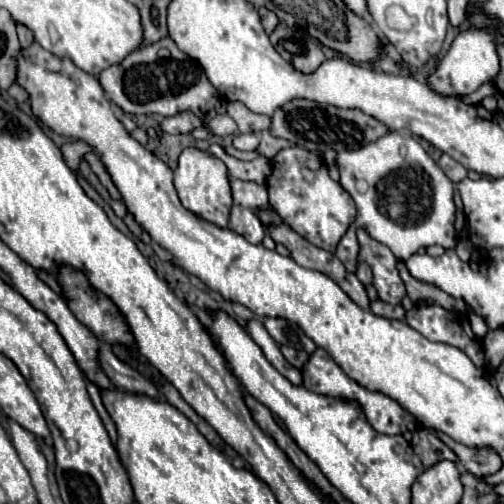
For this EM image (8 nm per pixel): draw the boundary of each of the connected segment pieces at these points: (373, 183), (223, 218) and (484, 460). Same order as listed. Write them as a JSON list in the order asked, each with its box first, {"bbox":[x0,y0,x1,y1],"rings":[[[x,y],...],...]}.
[{"bbox":[335,132,456,274],"rings":[[[388,132],[364,148],[338,152],[336,164],[340,186],[352,196],[358,210],[354,222],[338,242],[335,251],[346,272],[352,274],[356,266],[359,251],[356,228],[364,228],[378,242],[386,242],[398,260],[408,260],[418,252],[418,248],[432,244],[456,248],[456,206],[452,200],[454,184],[414,138]]]},{"bbox":[174,148,232,226],"rings":[[[184,148],[180,158],[178,158],[178,168],[174,170],[174,184],[180,196],[180,202],[184,208],[192,210],[200,218],[216,224],[216,226],[226,226],[230,208],[232,208],[232,192],[230,192],[230,180],[228,180],[228,170],[224,162],[200,148]]]},{"bbox":[434,432,502,478],"rings":[[[434,432],[448,448],[452,448],[452,452],[456,454],[458,458],[458,464],[462,470],[470,472],[472,476],[476,478],[486,478],[486,476],[492,476],[494,472],[498,472],[502,468],[502,460],[500,456],[494,452],[494,450],[488,450],[488,448],[482,448],[482,450],[476,450],[476,448],[468,448],[464,444],[458,444],[454,442],[452,438],[444,436],[442,432]]]}]

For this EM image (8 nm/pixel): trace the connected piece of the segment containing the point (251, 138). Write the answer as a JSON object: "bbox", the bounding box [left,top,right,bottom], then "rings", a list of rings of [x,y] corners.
{"bbox":[234,134,260,150],"rings":[[[238,134],[234,138],[234,146],[238,150],[256,150],[260,144],[260,138],[256,134]]]}

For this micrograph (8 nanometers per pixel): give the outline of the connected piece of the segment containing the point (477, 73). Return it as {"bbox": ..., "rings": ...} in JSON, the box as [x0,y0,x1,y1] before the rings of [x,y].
{"bbox":[430,28,500,96],"rings":[[[470,28],[460,32],[452,42],[448,54],[442,58],[438,70],[430,76],[430,86],[442,96],[464,96],[478,90],[484,82],[492,80],[500,70],[500,60],[494,46],[494,30]]]}

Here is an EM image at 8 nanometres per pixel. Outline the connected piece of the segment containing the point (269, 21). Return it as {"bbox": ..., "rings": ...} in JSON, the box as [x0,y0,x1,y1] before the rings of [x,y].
{"bbox":[258,8,278,34],"rings":[[[258,8],[258,14],[260,14],[260,20],[262,20],[262,26],[266,30],[266,34],[270,34],[276,26],[278,26],[278,16],[266,8]]]}

